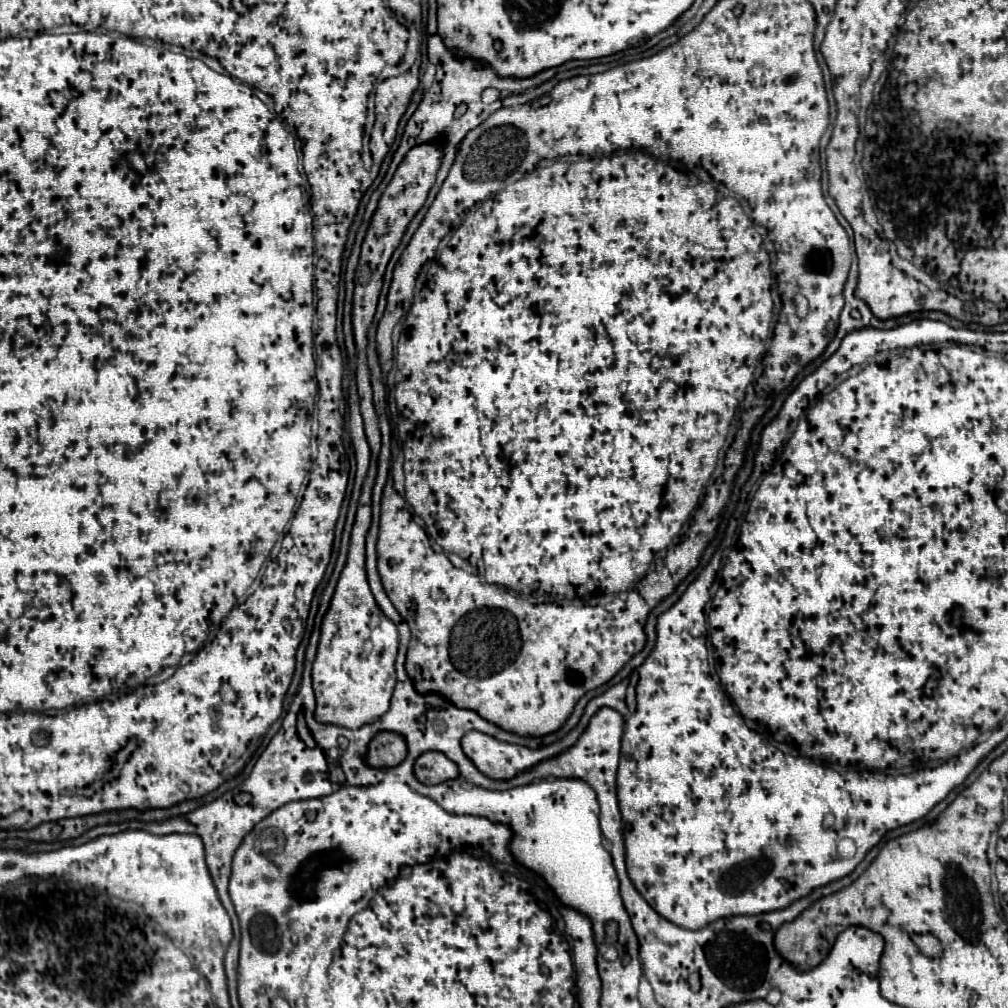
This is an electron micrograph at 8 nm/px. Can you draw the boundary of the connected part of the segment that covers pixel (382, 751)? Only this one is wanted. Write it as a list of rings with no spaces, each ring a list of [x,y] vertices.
[[[379,732],[369,742],[365,762],[373,768],[391,768],[405,760],[407,746],[405,740],[395,732]]]

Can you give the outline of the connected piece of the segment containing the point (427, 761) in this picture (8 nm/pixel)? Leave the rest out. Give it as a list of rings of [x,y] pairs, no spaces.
[[[425,752],[415,762],[415,778],[427,786],[457,778],[457,774],[457,766],[441,752]]]

